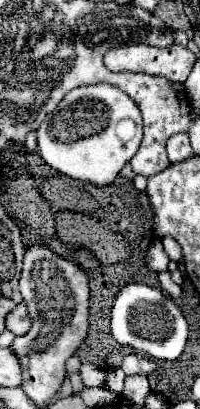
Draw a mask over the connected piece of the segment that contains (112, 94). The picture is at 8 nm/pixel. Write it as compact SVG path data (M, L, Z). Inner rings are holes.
M94 84L72 90L70 96L66 96L50 116L46 116L46 120L38 128L36 152L44 158L48 166L74 180L106 186L118 176L122 166L130 162L130 158L136 154L140 140L142 140L142 118L136 102L112 84Z

